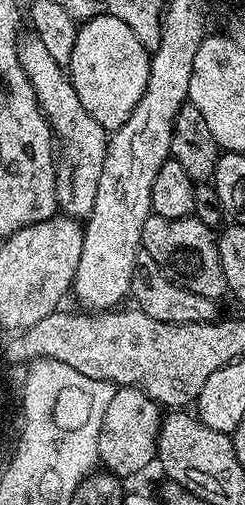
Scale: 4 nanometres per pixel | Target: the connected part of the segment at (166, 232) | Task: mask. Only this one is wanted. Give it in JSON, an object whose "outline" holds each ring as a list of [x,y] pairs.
{"outline":[[[151,216],[146,219],[146,227],[142,227],[140,236],[143,252],[154,259],[154,263],[183,289],[194,291],[194,295],[202,295],[220,299],[228,293],[228,284],[222,275],[222,263],[216,246],[217,234],[206,223],[196,216],[182,219],[162,219]]]}

